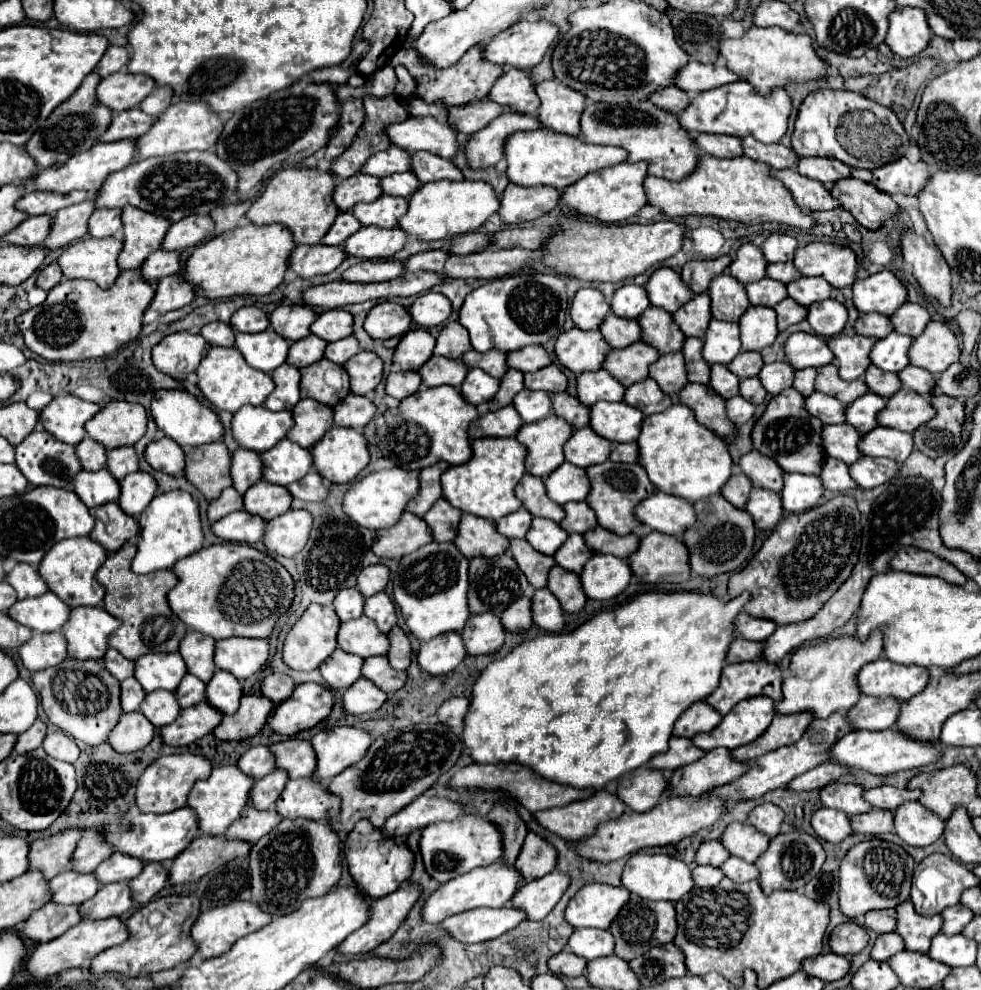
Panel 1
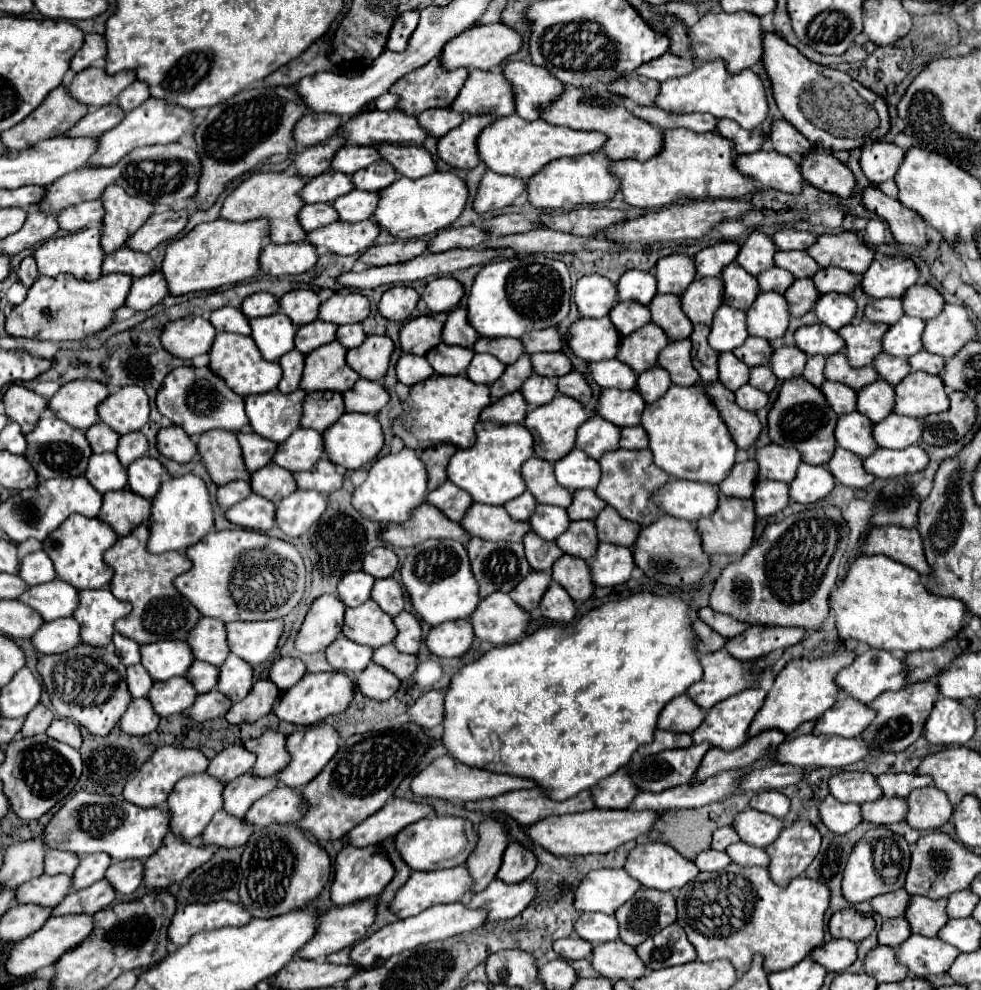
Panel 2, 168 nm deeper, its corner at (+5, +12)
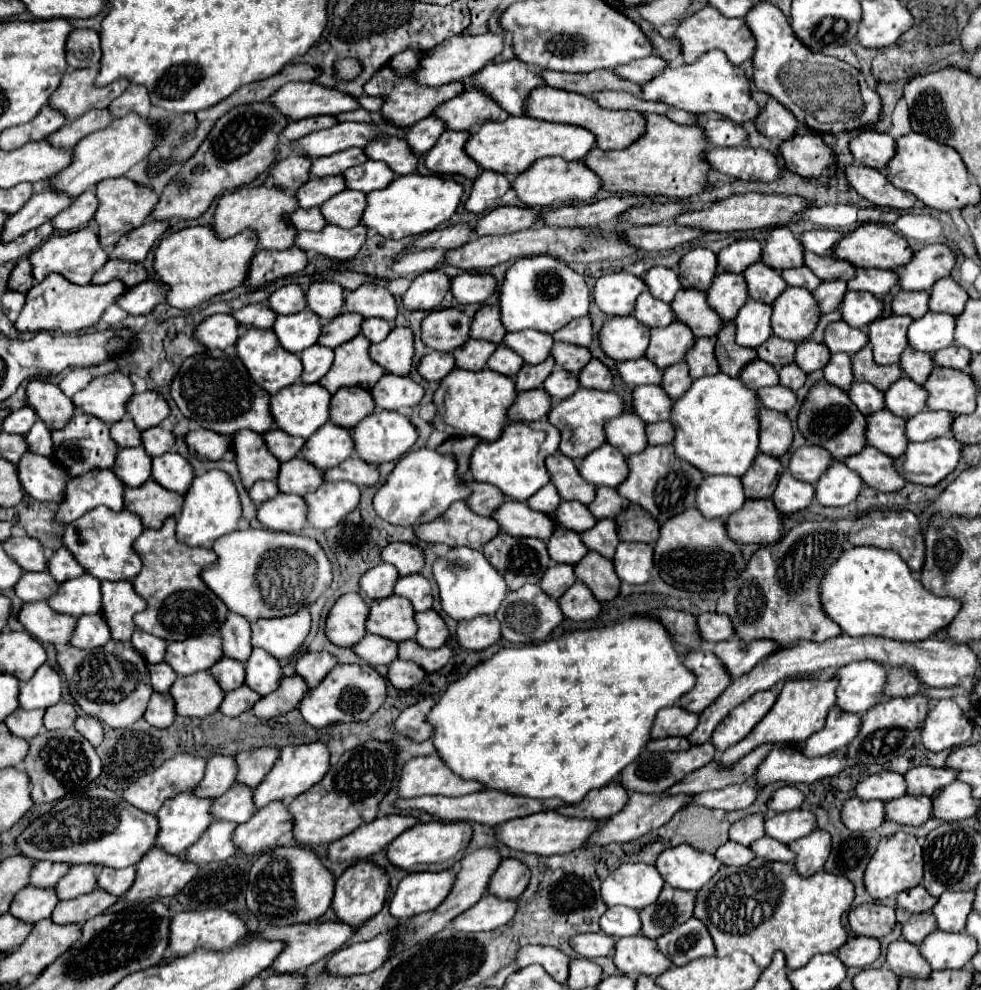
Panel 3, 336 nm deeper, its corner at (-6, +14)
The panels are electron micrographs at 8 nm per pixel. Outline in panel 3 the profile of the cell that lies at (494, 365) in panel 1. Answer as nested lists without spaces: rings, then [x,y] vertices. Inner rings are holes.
[[[524,329],[520,333],[506,333],[502,345],[514,349],[524,359],[524,363],[540,363],[550,355],[554,341],[548,333]]]

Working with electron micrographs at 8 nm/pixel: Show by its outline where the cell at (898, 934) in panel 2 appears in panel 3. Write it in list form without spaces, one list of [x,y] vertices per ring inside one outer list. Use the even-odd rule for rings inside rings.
[[[920,913],[920,915],[910,915],[904,923],[902,923],[902,937],[908,943],[916,943],[920,945],[924,941],[926,935],[930,935],[932,931],[936,931],[936,919],[932,917],[932,913]]]

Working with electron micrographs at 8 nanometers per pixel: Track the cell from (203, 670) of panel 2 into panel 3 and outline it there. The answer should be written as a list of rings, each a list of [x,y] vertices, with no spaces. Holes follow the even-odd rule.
[[[222,657],[208,671],[216,677],[220,689],[224,689],[224,691],[232,691],[244,683],[244,665],[238,661]]]

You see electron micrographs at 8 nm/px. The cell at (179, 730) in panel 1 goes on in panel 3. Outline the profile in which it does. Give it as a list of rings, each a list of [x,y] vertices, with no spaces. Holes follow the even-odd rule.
[[[242,685],[242,687],[226,693],[226,697],[220,705],[220,713],[228,715],[228,717],[238,717],[240,713],[248,711],[258,699],[260,699],[260,695],[256,691]]]

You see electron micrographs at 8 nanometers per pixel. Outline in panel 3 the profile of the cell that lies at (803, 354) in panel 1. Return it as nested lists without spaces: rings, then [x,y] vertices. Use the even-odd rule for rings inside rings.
[[[836,321],[836,323],[830,323],[824,331],[824,345],[828,349],[834,349],[832,353],[856,353],[860,351],[864,345],[868,343],[868,335],[866,331],[862,329],[854,329],[854,327],[848,327],[844,321]],[[848,349],[848,351],[844,351]]]

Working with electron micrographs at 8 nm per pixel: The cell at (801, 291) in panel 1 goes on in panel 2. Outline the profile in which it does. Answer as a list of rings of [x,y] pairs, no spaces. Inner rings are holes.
[[[827,267],[827,269],[821,269],[817,275],[813,275],[813,281],[821,293],[835,291],[835,293],[847,295],[861,283],[861,277],[839,267]]]

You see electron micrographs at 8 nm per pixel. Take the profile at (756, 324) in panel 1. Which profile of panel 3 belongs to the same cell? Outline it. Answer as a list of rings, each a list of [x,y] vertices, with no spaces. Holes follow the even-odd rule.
[[[786,287],[772,303],[772,333],[794,343],[804,341],[818,323],[820,309],[810,291]]]

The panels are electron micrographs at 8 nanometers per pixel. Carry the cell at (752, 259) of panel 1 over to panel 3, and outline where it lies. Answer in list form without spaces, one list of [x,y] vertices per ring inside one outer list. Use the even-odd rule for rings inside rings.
[[[774,227],[762,247],[762,263],[782,271],[802,265],[804,247],[788,227]]]

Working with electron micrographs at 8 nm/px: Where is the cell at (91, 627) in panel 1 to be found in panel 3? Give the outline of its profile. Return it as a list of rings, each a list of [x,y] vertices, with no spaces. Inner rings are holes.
[[[102,581],[102,617],[108,621],[114,641],[128,641],[134,633],[134,613],[142,611],[146,601],[134,593],[130,581]]]

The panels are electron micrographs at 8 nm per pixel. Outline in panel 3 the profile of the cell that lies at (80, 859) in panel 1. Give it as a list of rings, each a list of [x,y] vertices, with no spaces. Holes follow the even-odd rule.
[[[38,861],[38,865],[32,871],[30,885],[36,885],[36,887],[54,887],[60,881],[60,877],[64,877],[70,869],[72,869],[72,865],[68,865],[68,863]]]

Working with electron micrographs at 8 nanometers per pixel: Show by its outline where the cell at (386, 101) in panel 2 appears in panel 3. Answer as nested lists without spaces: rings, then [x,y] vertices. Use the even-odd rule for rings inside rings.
[[[360,95],[358,101],[370,113],[380,113],[382,111],[382,103],[384,103],[382,97],[368,97],[368,95]]]

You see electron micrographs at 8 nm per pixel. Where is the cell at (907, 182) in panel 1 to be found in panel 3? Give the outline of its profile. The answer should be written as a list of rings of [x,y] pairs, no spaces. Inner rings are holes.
[[[862,131],[850,143],[854,161],[872,169],[886,169],[896,155],[896,139],[876,131]]]

